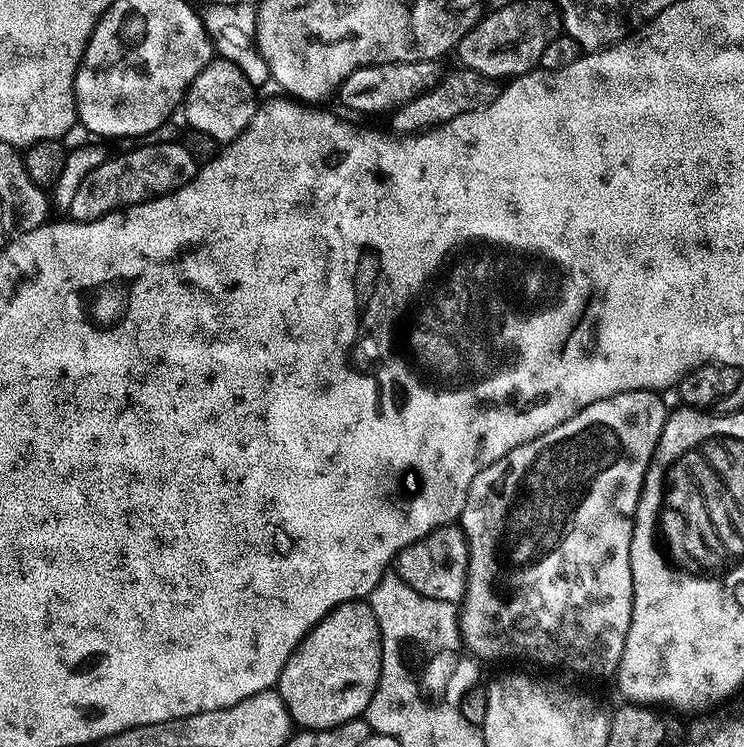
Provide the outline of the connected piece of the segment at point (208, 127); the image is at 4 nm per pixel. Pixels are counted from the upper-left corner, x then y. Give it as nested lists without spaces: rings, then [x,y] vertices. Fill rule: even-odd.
[[[213,58],[203,70],[194,78],[184,97],[182,116],[188,119],[188,128],[210,134],[221,145],[229,144],[238,139],[250,126],[258,107],[257,89],[250,82],[246,82],[246,74],[234,66],[234,62],[223,58]]]

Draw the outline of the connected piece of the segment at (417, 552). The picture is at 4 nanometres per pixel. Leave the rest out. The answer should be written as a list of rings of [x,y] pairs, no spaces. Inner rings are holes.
[[[455,523],[447,524],[426,534],[418,542],[403,548],[396,555],[394,572],[418,594],[435,600],[459,601],[464,595],[464,583],[468,579],[468,544]]]

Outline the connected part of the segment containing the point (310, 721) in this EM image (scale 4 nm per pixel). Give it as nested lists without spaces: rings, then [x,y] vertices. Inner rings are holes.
[[[351,603],[333,608],[305,634],[304,640],[290,654],[284,669],[280,671],[278,691],[288,713],[301,729],[333,728],[345,724],[347,720],[363,717],[379,680],[380,627],[376,625],[376,619],[370,615],[367,607]]]

